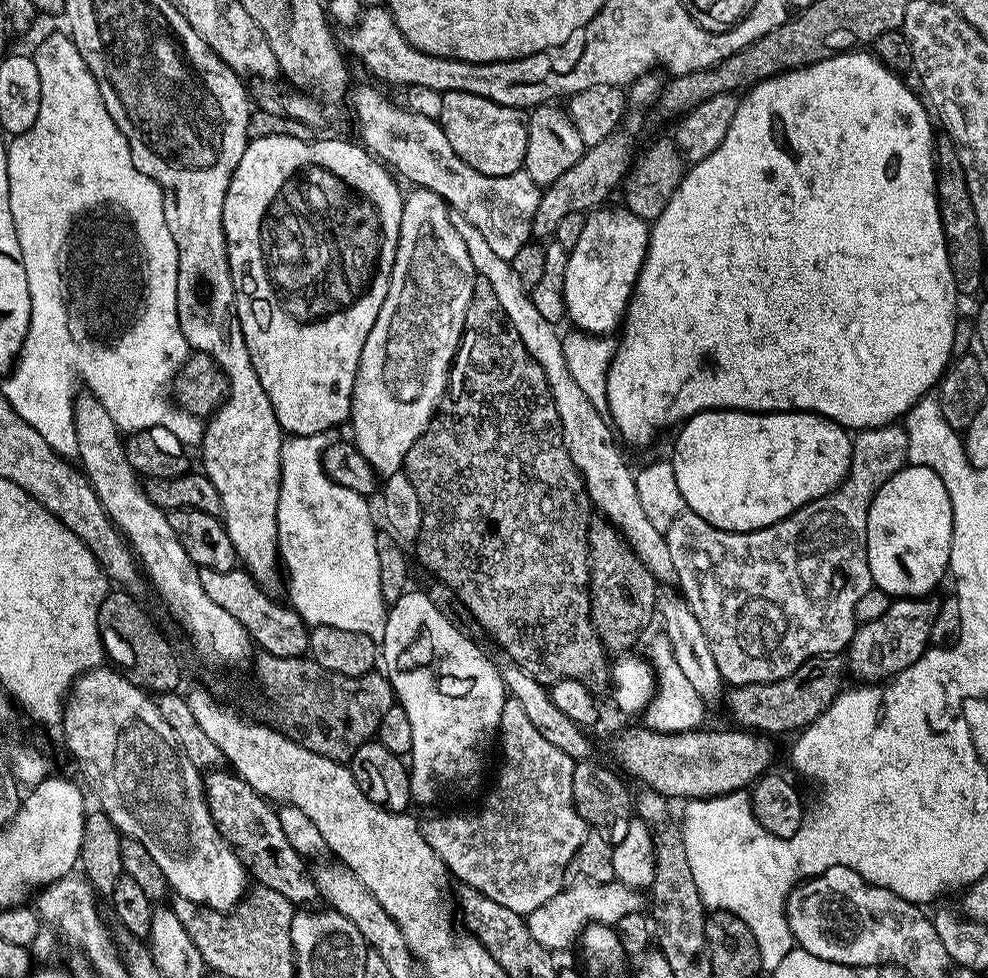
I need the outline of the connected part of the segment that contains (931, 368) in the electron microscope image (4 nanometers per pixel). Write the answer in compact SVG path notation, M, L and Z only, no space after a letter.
M857 50L857 51L854 51L854 52L842 52L842 53L840 53L840 55L839 55L839 56L831 56L831 58L830 58L830 59L829 59L829 60L819 60L819 61L818 61L818 62L817 62L817 63L816 63L816 64L805 64L805 65L804 65L804 67L802 67L802 68L793 68L793 69L792 69L792 71L791 71L791 72L782 72L782 73L780 73L780 75L779 75L779 76L771 76L771 78L770 78L770 79L768 79L768 80L763 80L763 81L762 81L762 82L758 82L758 83L757 83L757 84L755 84L755 85L754 85L754 86L753 86L753 88L750 88L750 89L747 89L747 91L745 91L745 92L744 92L744 93L743 93L743 96L744 96L744 100L743 100L743 96L742 96L742 99L741 99L741 100L740 100L740 101L739 101L739 103L737 103L737 105L736 105L736 113L735 113L735 114L734 114L734 118L733 118L733 119L732 119L732 121L731 121L731 122L730 122L730 130L726 130L726 138L722 138L722 146L718 146L718 150L714 150L714 154L710 154L710 158L702 158L702 159L701 159L701 160L697 160L697 161L695 161L695 163L693 163L693 164L692 164L692 165L691 165L691 167L689 167L689 168L688 168L688 169L687 169L687 171L685 171L685 174L684 174L684 177L683 177L683 178L682 178L682 182L681 182L681 183L680 183L680 185L679 185L679 186L678 186L678 190L674 190L674 198L670 198L670 202L669 202L669 203L668 203L668 205L667 205L667 206L666 206L666 210L662 210L662 214L661 214L661 215L660 215L660 216L659 216L659 217L658 217L658 218L657 218L657 220L653 220L653 221L651 221L651 224L650 224L650 231L649 231L649 233L648 233L648 253L647 253L647 254L646 254L646 258L645 258L645 259L644 259L644 264L643 264L643 265L642 265L642 267L640 267L640 273L639 273L639 274L638 274L638 282L637 282L637 283L636 283L636 285L635 285L635 286L634 286L634 290L633 290L633 291L632 291L632 297L631 297L631 298L630 298L630 302L629 302L629 303L628 303L628 310L627 310L627 313L626 313L626 315L625 315L625 317L624 317L624 319L623 319L623 321L622 321L622 333L623 333L623 332L624 332L624 337L622 337L622 338L621 338L621 337L619 337L619 340L618 340L618 343L617 343L617 346L616 346L616 353L615 353L615 354L614 354L614 358L613 358L613 359L612 359L612 363L611 363L611 364L609 364L609 366L608 366L608 406L607 406L607 409L606 409L606 412L607 412L607 415L608 415L608 416L609 416L609 417L610 417L610 420L611 420L611 423L612 423L612 424L613 424L613 425L614 425L614 428L615 428L615 431L616 431L616 432L617 432L617 433L618 433L618 436L619 436L619 439L620 439L620 436L621 436L621 438L622 438L622 439L624 439L624 440L625 440L625 442L626 442L626 443L628 443L628 444L648 444L648 443L650 443L650 442L651 442L651 440L652 440L652 439L654 439L654 438L655 438L655 436L656 436L656 435L658 435L658 434L659 434L659 432L660 432L660 431L662 431L662 430L663 430L663 428L672 428L672 427L673 427L673 428L672 428L672 429L675 429L675 428L676 428L676 427L677 427L677 426L680 426L680 425L683 425L683 423L684 423L684 421L685 421L685 420L688 420L688 419L690 419L690 417L691 417L691 416L696 416L696 415L698 415L698 413L700 413L700 412L715 412L715 411L717 411L717 410L739 410L739 411L741 411L741 412L813 412L813 413L814 413L814 414L818 414L818 415L819 415L819 416L825 416L825 417L826 417L826 419L827 419L827 420L833 420L833 422L834 422L834 423L836 423L836 424L841 424L841 426L842 426L842 427L844 427L844 428L845 428L845 429L846 429L846 430L863 430L863 429L865 429L865 428L880 428L880 427L882 427L882 426L883 426L883 425L884 425L884 424L894 424L894 423L897 423L897 421L899 421L899 420L900 420L900 419L901 419L901 418L903 418L903 417L905 417L905 416L907 416L907 415L908 415L908 411L909 411L909 410L911 410L911 409L912 409L912 408L913 408L913 406L914 406L914 405L915 405L915 404L917 404L917 402L918 402L918 401L919 401L919 400L921 400L921 398L923 398L923 396L927 396L927 395L929 395L929 393L931 393L931 392L932 392L932 391L933 391L933 389L935 389L935 388L936 388L936 387L937 387L937 385L939 385L939 383L940 383L940 381L941 381L941 379L942 379L942 377L943 377L943 375L944 375L944 373L945 373L945 371L946 371L946 369L947 369L947 367L948 367L948 365L949 365L949 363L950 363L950 361L951 361L951 360L952 360L952 359L953 359L953 356L954 356L954 351L953 351L953 352L952 352L952 347L954 347L954 346L955 346L955 344L956 344L956 300L957 300L957 301L958 301L958 293L957 293L957 290L956 290L956 287L955 287L955 286L954 286L954 274L950 274L950 258L949 258L949 257L948 257L948 247L947 247L947 246L946 246L946 238L945 238L945 237L944 237L944 231L943 231L943 230L942 230L942 218L941 218L941 217L940 217L940 211L939 211L939 210L938 210L938 194L937 194L937 193L936 193L936 157L935 157L935 155L934 155L934 131L933 131L933 132L932 132L932 124L933 124L933 128L934 128L934 120L933 120L933 117L932 117L932 116L931 116L931 115L930 115L930 112L929 112L929 109L928 109L928 108L927 108L927 107L926 107L926 104L925 104L925 101L924 101L924 100L923 100L923 99L921 99L921 97L920 97L920 96L919 96L919 95L917 95L917 96L918 96L918 97L916 97L916 96L915 96L915 94L914 94L914 93L912 93L912 92L911 92L911 90L910 90L910 89L908 89L908 88L907 88L907 86L906 86L906 85L904 85L904 84L903 84L903 82L902 82L902 81L900 81L900 80L903 80L903 79L901 79L901 77L900 77L900 76L899 76L899 75L897 75L897 73L895 73L895 72L892 72L892 71L891 71L891 70L890 70L890 69L888 69L888 68L887 68L887 67L886 67L886 65L884 65L884 64L883 64L883 62L881 62L881 60L878 60L878 59L876 59L876 57L875 57L875 56L873 56L873 55L872 55L872 53L871 53L871 51L868 51L868 50Z

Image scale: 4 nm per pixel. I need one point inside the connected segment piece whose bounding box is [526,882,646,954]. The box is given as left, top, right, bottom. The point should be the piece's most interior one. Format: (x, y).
(557, 925)

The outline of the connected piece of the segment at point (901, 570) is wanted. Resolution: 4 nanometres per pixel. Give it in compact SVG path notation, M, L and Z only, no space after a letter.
M906 466L900 471L900 504L904 507L904 524L896 524L892 532L885 536L871 537L868 546L868 565L872 575L872 583L880 588L890 598L924 598L940 584L940 579L946 576L952 558L952 503L948 497L946 486L938 474L929 471L927 474L912 476L913 469Z

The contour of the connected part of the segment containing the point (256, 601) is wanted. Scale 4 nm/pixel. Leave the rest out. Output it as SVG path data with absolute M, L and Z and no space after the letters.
M239 567L230 570L210 570L200 569L200 581L202 590L206 590L206 595L226 614L234 614L238 622L247 630L248 636L252 639L253 645L261 653L277 655L278 658L303 657L308 652L309 625L304 623L304 619L299 616L295 608L287 603L279 604L275 600L271 591L265 590L258 581L253 578L247 570Z

